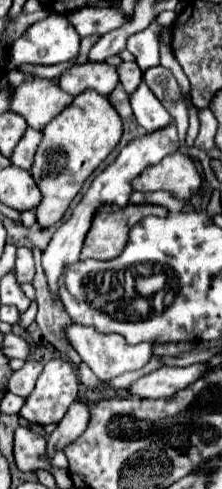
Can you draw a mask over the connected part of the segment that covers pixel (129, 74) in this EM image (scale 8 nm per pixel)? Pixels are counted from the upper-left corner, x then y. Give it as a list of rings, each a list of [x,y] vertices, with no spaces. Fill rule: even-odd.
[[[122,62],[118,66],[118,76],[120,76],[120,84],[124,86],[126,94],[132,94],[142,82],[142,70],[138,68],[136,62]]]

